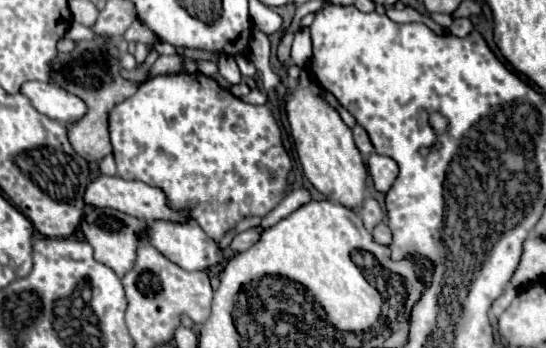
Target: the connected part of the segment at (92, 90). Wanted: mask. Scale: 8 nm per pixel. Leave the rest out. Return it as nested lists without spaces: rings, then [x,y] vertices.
[[[98,34],[92,40],[80,40],[76,42],[74,50],[68,54],[60,54],[54,58],[54,74],[50,74],[50,84],[82,98],[86,102],[86,118],[82,118],[82,122],[74,122],[74,126],[68,126],[68,138],[70,144],[74,146],[74,152],[86,160],[94,160],[98,162],[100,158],[112,154],[112,144],[110,144],[110,136],[108,136],[108,110],[130,98],[136,88],[138,82],[130,82],[124,80],[118,72],[118,48],[112,36],[102,36]]]

